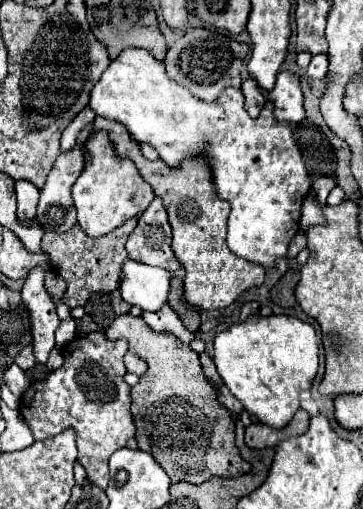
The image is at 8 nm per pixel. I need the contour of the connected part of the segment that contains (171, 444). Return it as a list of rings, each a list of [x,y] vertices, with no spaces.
[[[119,315],[113,325],[105,331],[105,335],[113,341],[125,339],[129,343],[129,351],[137,351],[141,359],[147,361],[147,371],[141,375],[139,383],[131,387],[131,413],[137,427],[137,443],[141,451],[147,451],[155,457],[155,461],[167,471],[173,483],[187,481],[187,483],[203,483],[211,477],[239,477],[249,471],[249,463],[245,463],[239,455],[235,445],[235,423],[231,413],[217,401],[215,389],[209,385],[201,371],[199,355],[185,343],[181,343],[171,333],[155,333],[145,325],[141,317]]]

